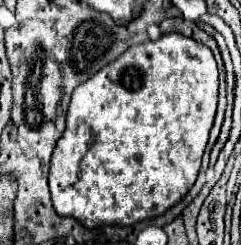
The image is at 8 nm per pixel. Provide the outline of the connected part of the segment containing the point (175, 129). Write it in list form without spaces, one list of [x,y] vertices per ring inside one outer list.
[[[165,33],[157,41],[145,41],[141,45],[135,45],[133,49],[125,51],[125,55],[117,57],[103,69],[99,69],[93,77],[89,77],[85,83],[81,83],[71,97],[69,111],[67,111],[67,129],[63,137],[59,139],[53,157],[51,157],[51,169],[49,169],[49,187],[51,187],[51,197],[53,197],[53,207],[59,215],[63,217],[73,217],[87,229],[101,227],[101,225],[133,225],[137,221],[153,219],[163,215],[167,209],[177,205],[193,187],[199,167],[201,167],[201,157],[207,147],[209,131],[215,121],[215,109],[217,109],[217,89],[219,89],[219,73],[217,73],[217,63],[209,47],[181,35],[181,33]]]

